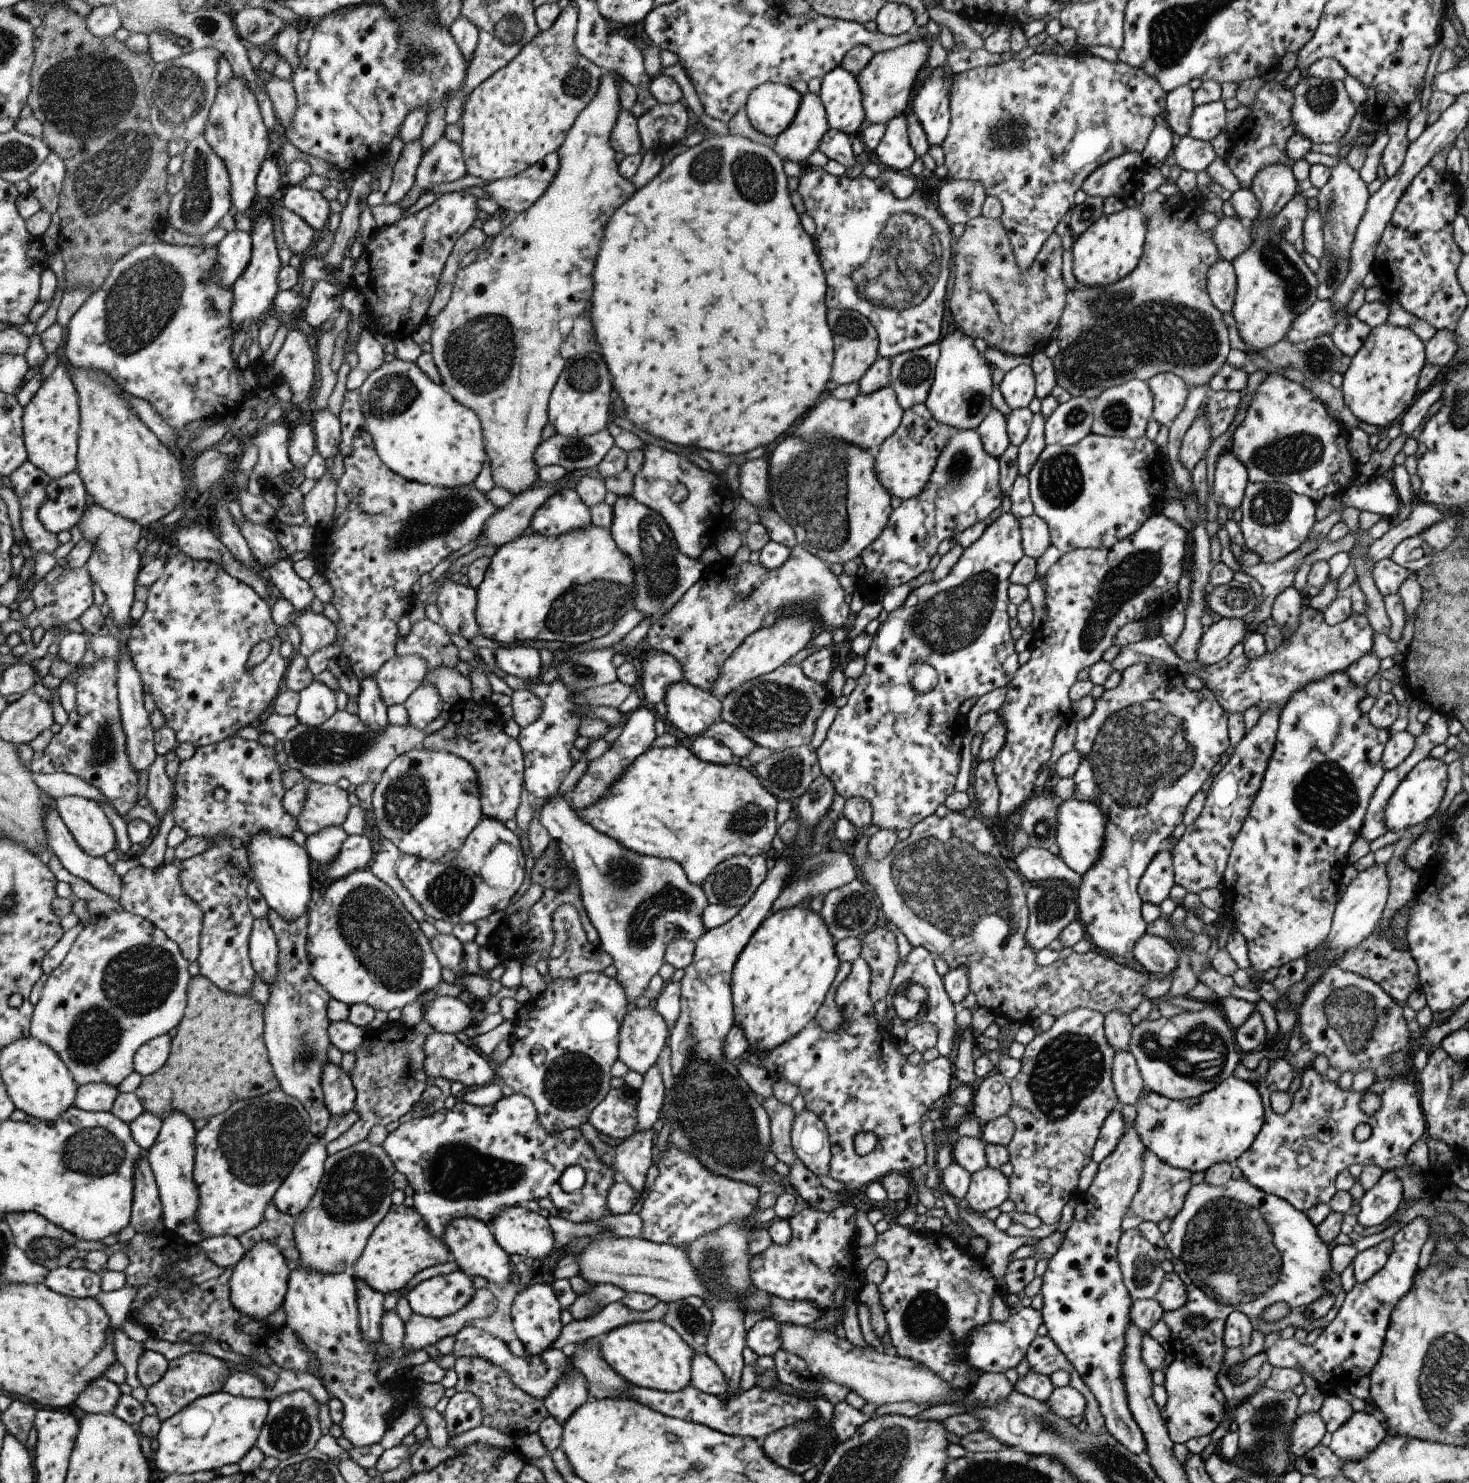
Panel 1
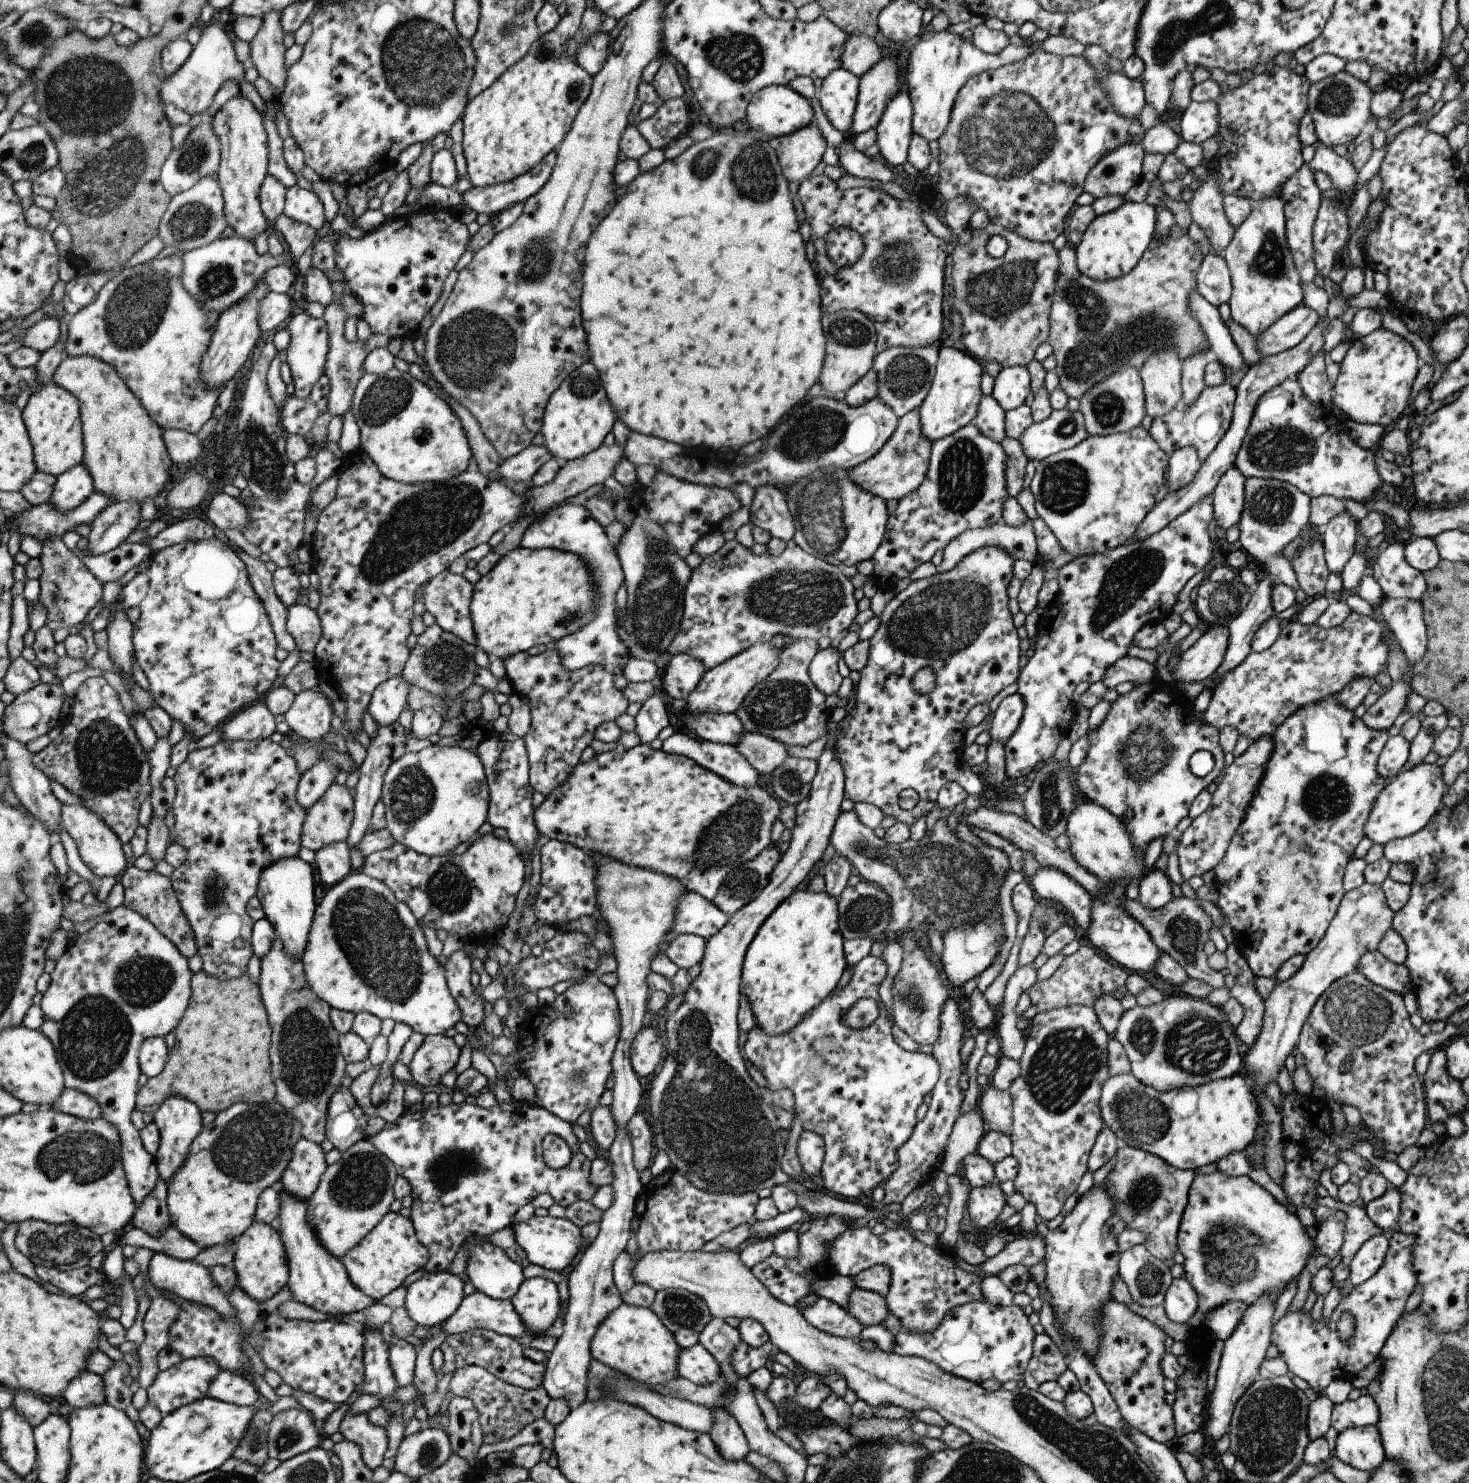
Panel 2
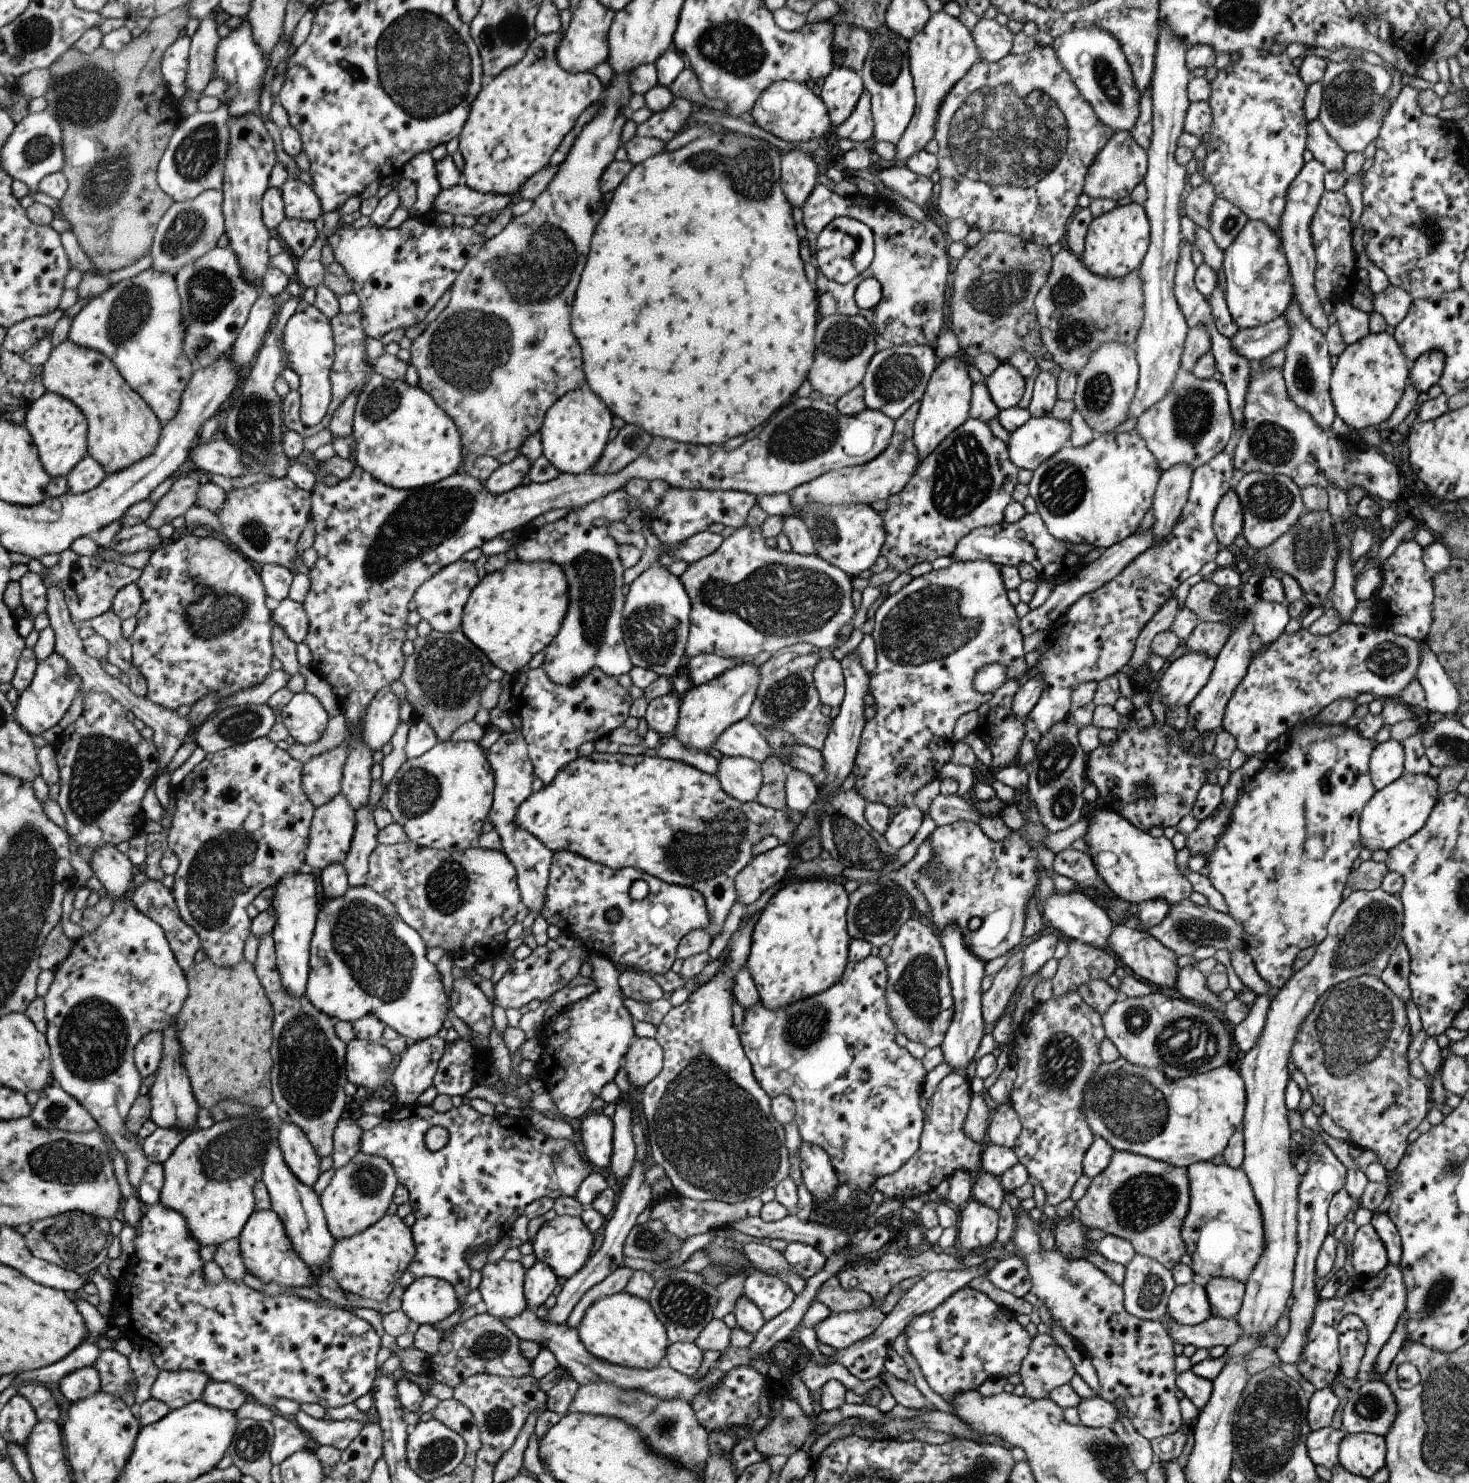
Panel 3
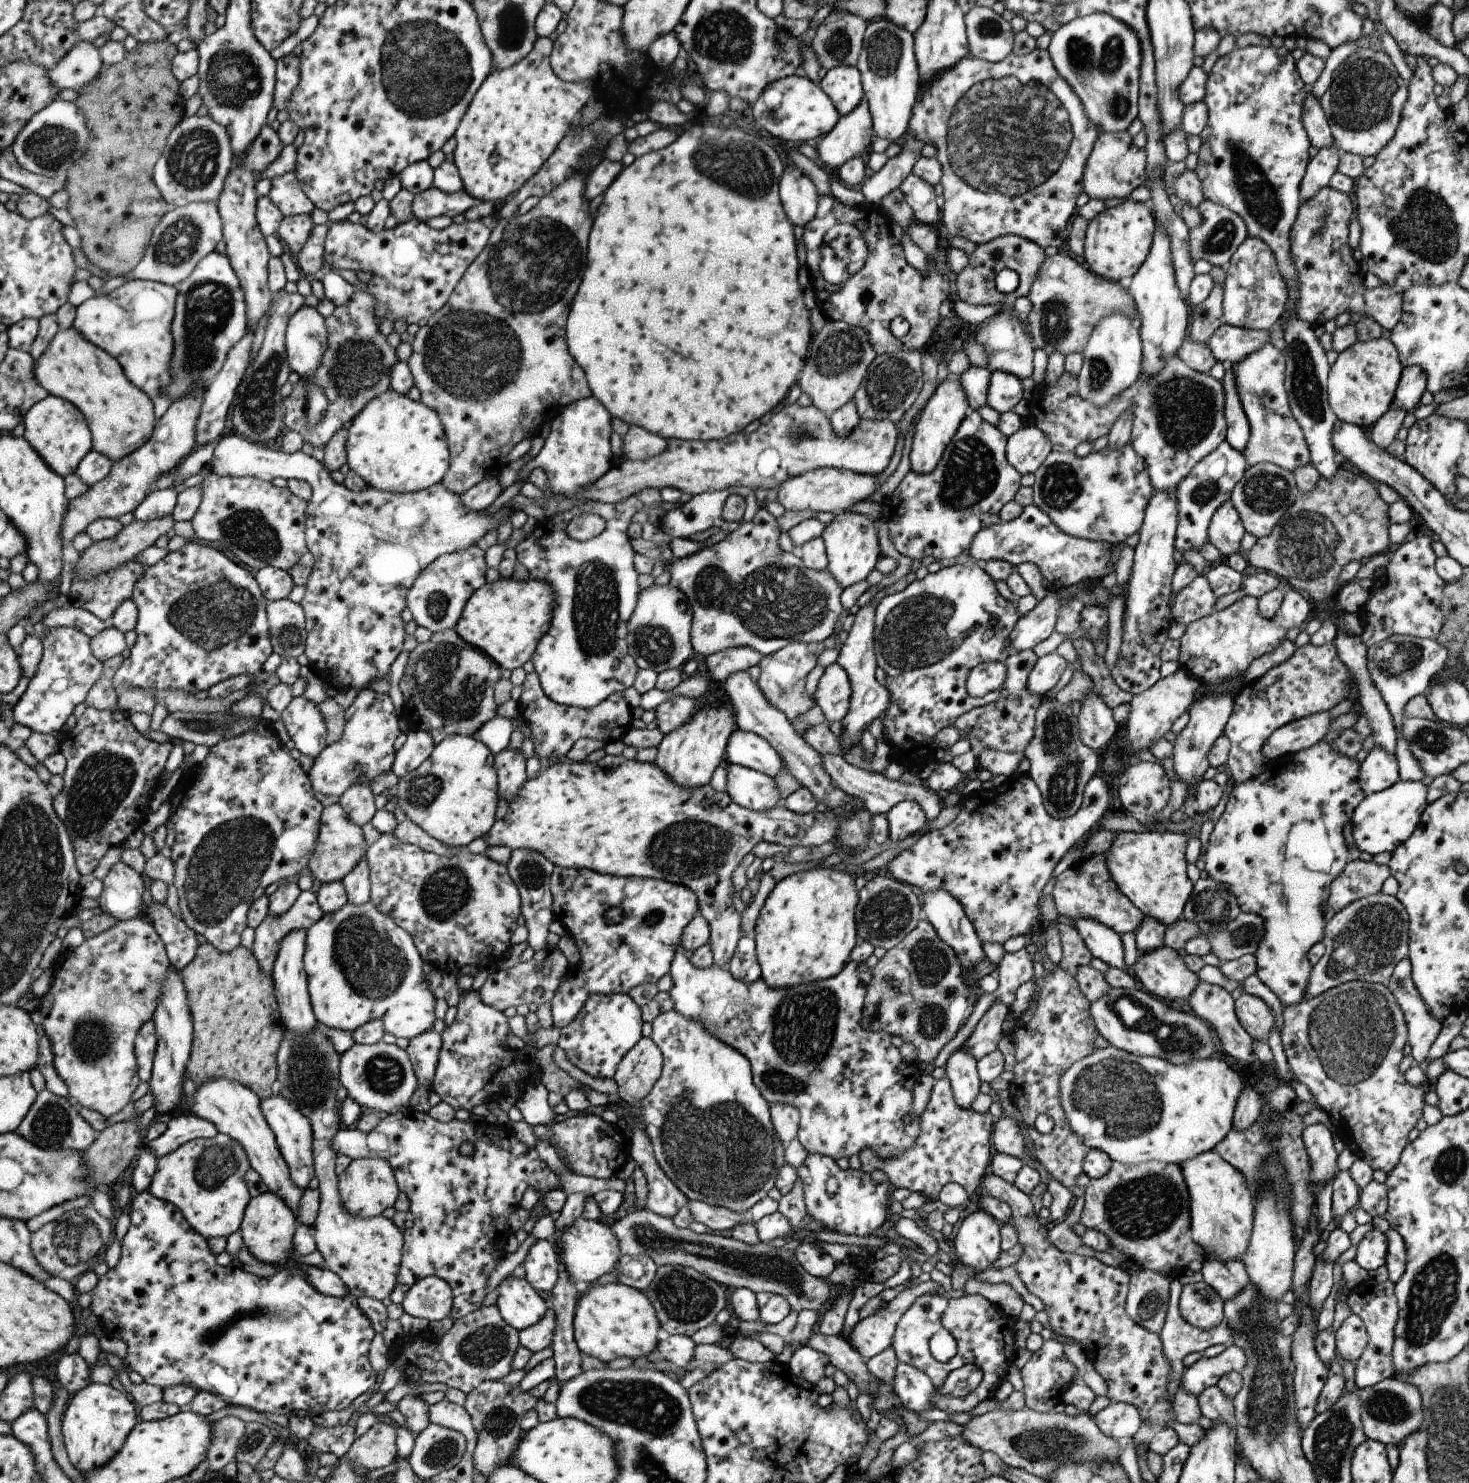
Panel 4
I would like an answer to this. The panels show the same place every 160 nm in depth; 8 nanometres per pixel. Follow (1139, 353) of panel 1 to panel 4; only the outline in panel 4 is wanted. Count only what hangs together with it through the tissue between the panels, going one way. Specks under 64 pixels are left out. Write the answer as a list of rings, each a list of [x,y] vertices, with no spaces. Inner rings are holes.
[[[1065,253],[1044,258],[1027,298],[1031,310],[1025,317],[1030,328],[1032,347],[1043,350],[1047,356],[1052,352],[1060,352],[1063,356],[1082,354],[1092,328],[1105,315],[1118,311],[1129,319],[1135,319],[1136,316],[1136,304],[1125,282],[1101,278]]]

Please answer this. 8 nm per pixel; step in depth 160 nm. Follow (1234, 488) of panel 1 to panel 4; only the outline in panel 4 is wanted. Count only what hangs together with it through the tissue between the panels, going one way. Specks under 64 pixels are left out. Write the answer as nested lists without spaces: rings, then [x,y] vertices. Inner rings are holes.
[[[1226,500],[1218,509],[1215,509],[1208,526],[1208,542],[1225,556],[1237,553],[1240,540],[1245,534],[1241,519],[1231,504]]]

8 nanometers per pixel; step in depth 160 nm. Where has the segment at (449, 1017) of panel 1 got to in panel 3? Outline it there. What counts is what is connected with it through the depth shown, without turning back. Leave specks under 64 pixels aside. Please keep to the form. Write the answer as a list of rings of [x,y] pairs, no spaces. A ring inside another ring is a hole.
[[[371,885],[350,886],[340,897],[322,902],[319,920],[310,950],[310,978],[306,996],[322,1012],[354,1023],[367,1015],[375,1015],[400,1036],[417,1041],[435,1037],[447,1014],[447,993],[436,966],[427,957],[425,939],[409,926],[387,897]]]

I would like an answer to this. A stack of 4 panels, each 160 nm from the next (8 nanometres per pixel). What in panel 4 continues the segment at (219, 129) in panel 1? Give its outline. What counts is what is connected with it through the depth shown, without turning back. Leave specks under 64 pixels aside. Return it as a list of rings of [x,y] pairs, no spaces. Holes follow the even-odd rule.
[[[266,124],[253,144],[243,152],[240,161],[235,162],[226,178],[225,188],[218,200],[218,207],[224,224],[226,254],[231,259],[245,291],[248,324],[249,329],[253,332],[257,328],[259,320],[265,316],[265,312],[270,310],[275,295],[270,287],[270,260],[272,257],[269,253],[270,246],[257,218],[260,196],[256,186],[260,181],[262,172],[273,165],[285,149],[278,131],[273,130],[269,124]]]

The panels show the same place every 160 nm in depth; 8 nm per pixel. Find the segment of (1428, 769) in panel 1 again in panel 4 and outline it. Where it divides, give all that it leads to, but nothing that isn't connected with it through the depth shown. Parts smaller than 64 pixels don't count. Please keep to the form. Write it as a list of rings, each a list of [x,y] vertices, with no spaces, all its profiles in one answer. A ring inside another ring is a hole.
[[[1397,779],[1386,789],[1365,795],[1354,808],[1351,815],[1353,844],[1357,850],[1368,852],[1372,856],[1379,852],[1391,852],[1411,836],[1423,809],[1428,805],[1426,785],[1421,781]]]

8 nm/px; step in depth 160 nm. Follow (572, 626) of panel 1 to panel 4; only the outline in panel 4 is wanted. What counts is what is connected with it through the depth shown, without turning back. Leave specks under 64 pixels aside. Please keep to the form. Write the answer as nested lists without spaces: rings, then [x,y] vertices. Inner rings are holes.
[[[499,577],[474,590],[453,629],[459,638],[474,646],[501,669],[515,670],[530,660],[539,639],[547,632],[555,597],[553,589],[545,581]]]

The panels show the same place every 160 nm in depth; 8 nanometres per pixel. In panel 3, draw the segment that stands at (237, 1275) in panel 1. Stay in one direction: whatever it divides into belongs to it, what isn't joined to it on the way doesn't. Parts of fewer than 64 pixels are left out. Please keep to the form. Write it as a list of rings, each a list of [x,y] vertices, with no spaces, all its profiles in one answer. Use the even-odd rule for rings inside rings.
[[[272,1208],[268,1211],[255,1211],[238,1241],[248,1272],[263,1283],[275,1282],[283,1286],[309,1286],[316,1289],[317,1276],[294,1249],[284,1222]]]

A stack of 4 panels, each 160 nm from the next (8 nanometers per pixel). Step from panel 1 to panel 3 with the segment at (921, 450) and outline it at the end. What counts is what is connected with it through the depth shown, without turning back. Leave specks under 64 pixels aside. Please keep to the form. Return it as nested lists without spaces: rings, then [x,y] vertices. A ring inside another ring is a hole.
[[[919,401],[912,402],[911,406],[908,406],[907,410],[894,420],[889,444],[873,460],[862,465],[826,472],[808,483],[790,490],[788,500],[793,509],[801,511],[811,503],[816,505],[865,503],[869,505],[875,500],[886,500],[886,498],[897,494],[907,484],[920,463],[912,437],[912,424],[919,405]]]

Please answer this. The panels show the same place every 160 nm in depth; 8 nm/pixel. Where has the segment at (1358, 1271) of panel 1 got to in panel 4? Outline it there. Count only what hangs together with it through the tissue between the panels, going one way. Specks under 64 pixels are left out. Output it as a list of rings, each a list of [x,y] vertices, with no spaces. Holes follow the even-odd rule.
[[[1372,1228],[1363,1234],[1352,1259],[1368,1273],[1385,1264],[1387,1249],[1385,1235]]]

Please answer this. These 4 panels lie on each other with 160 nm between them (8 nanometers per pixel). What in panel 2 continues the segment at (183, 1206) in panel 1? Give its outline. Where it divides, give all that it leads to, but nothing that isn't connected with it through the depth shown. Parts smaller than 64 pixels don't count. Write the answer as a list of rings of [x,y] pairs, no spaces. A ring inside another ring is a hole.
[[[175,1095],[168,1098],[154,1113],[154,1121],[161,1131],[162,1138],[156,1154],[156,1160],[160,1178],[167,1183],[167,1186],[169,1186],[169,1182],[176,1175],[176,1172],[185,1164],[191,1145],[194,1144],[194,1140],[202,1133],[204,1125],[201,1112],[202,1110],[197,1103]]]

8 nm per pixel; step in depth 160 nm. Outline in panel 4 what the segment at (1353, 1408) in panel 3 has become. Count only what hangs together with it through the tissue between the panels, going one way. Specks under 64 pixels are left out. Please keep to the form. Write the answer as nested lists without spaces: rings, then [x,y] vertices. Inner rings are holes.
[[[1395,1377],[1383,1379],[1358,1390],[1360,1400],[1360,1427],[1367,1439],[1381,1444],[1396,1446],[1409,1434],[1414,1433],[1422,1421],[1422,1402],[1418,1389]]]

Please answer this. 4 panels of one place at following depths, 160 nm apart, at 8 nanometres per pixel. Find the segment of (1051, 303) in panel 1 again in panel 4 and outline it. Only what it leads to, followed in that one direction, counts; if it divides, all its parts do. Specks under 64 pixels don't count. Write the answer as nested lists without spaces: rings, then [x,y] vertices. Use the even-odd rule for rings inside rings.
[[[1006,234],[977,245],[968,256],[967,265],[956,273],[954,295],[964,303],[973,306],[992,305],[995,303],[1013,304],[1013,301],[1018,296],[1028,296],[1030,286],[1033,284],[1035,275],[1045,257],[1042,247],[1014,234]],[[1003,268],[1013,270],[1018,276],[1018,285],[1010,293],[997,291],[993,283],[993,278]]]

